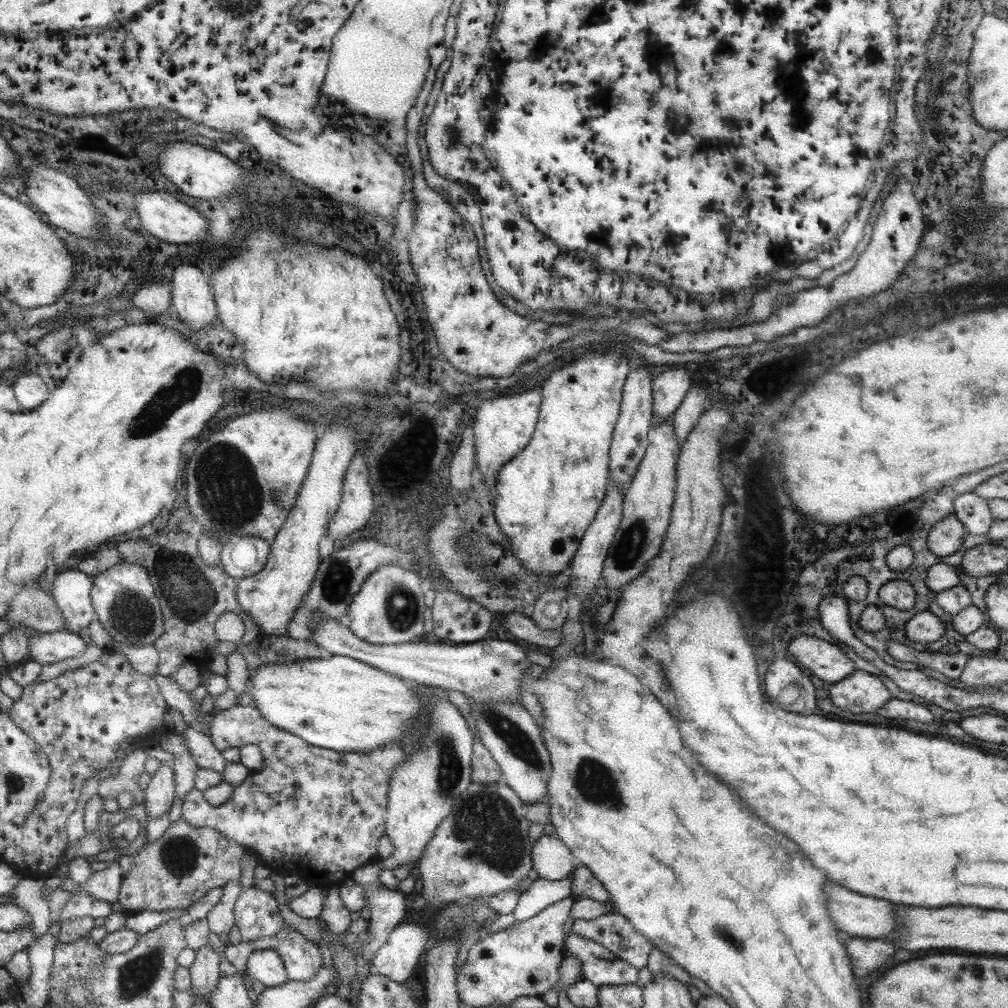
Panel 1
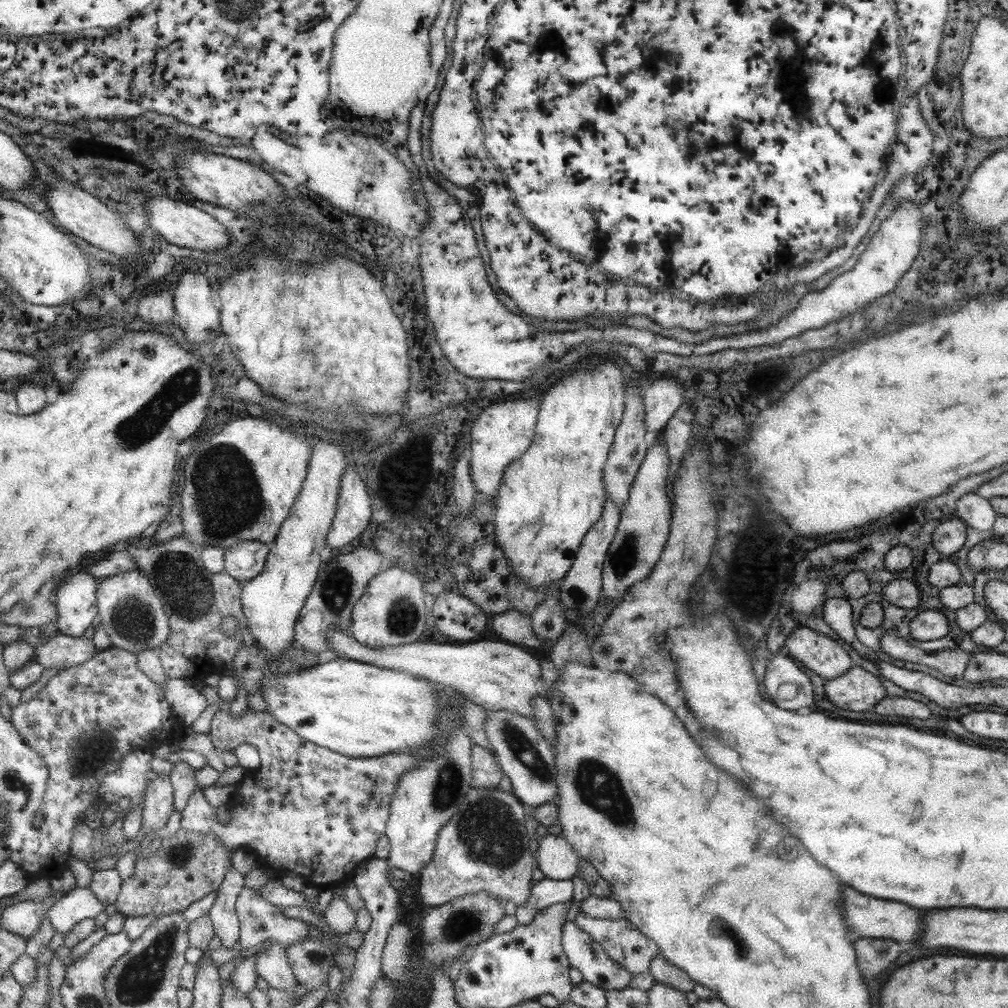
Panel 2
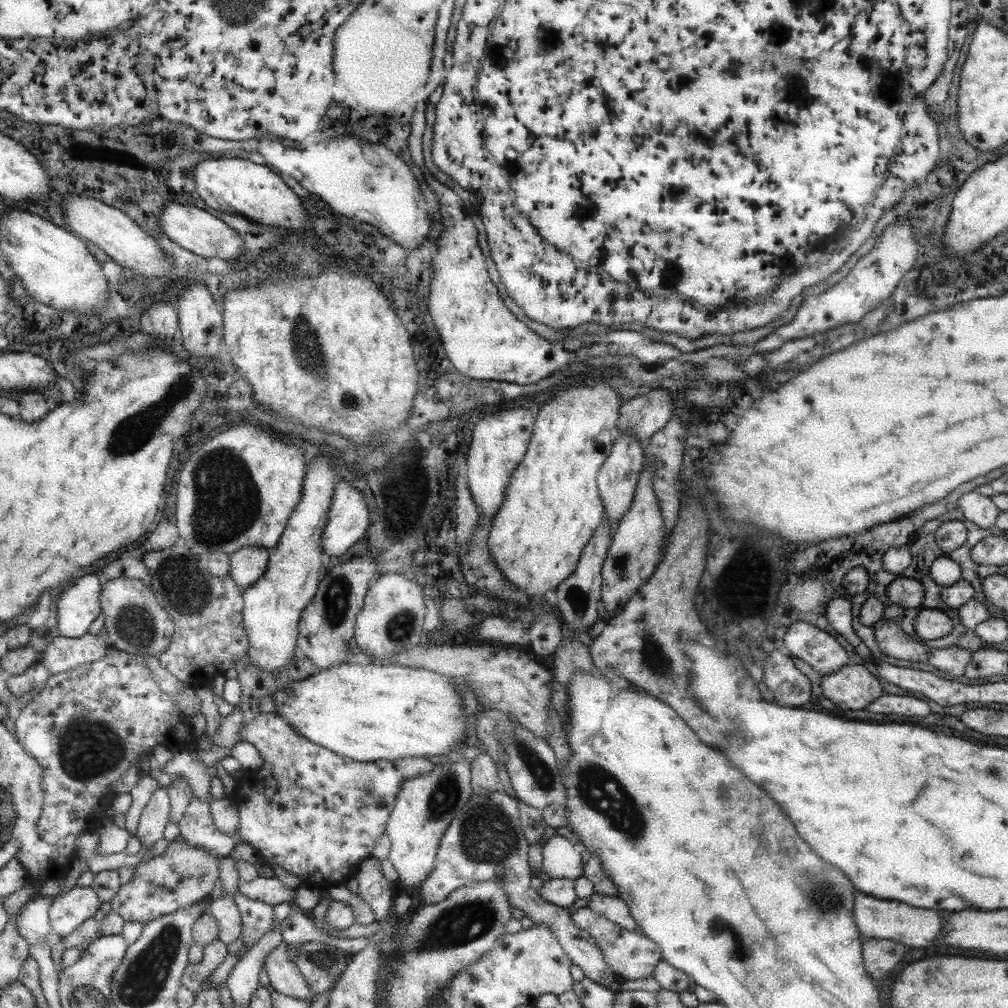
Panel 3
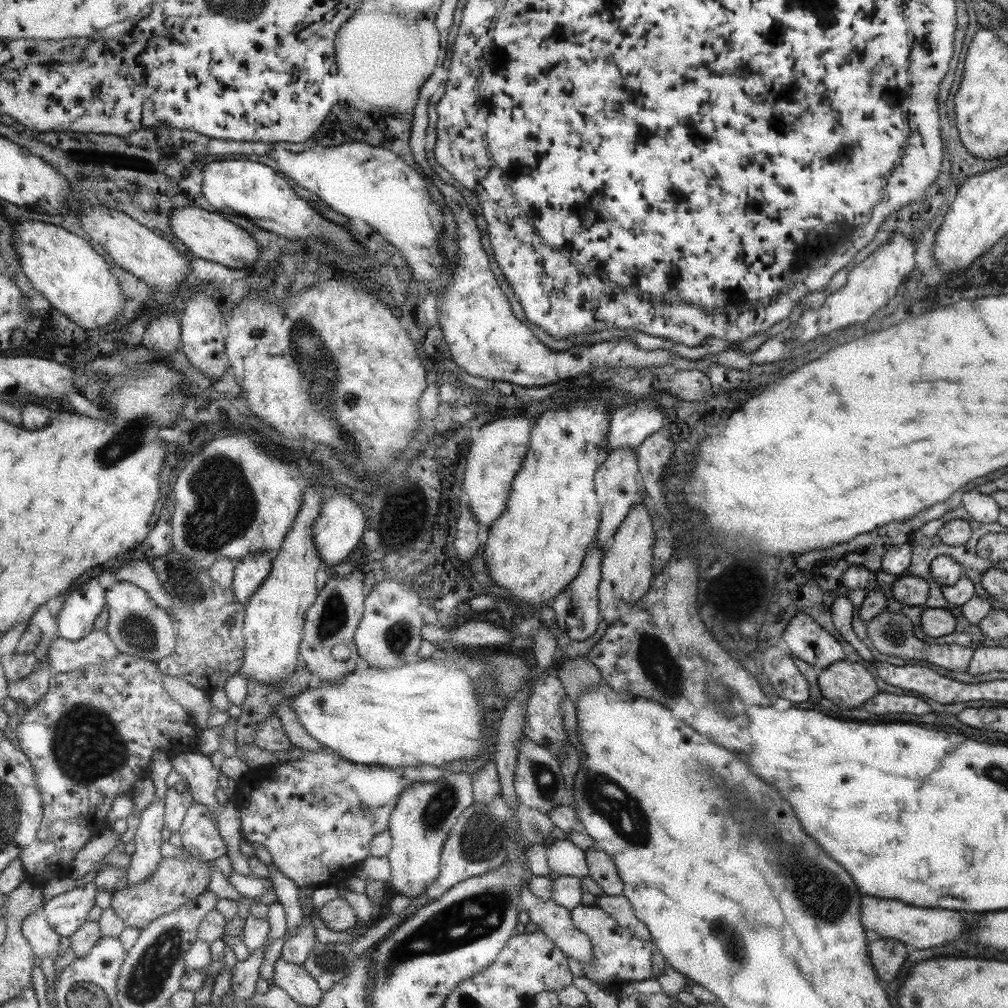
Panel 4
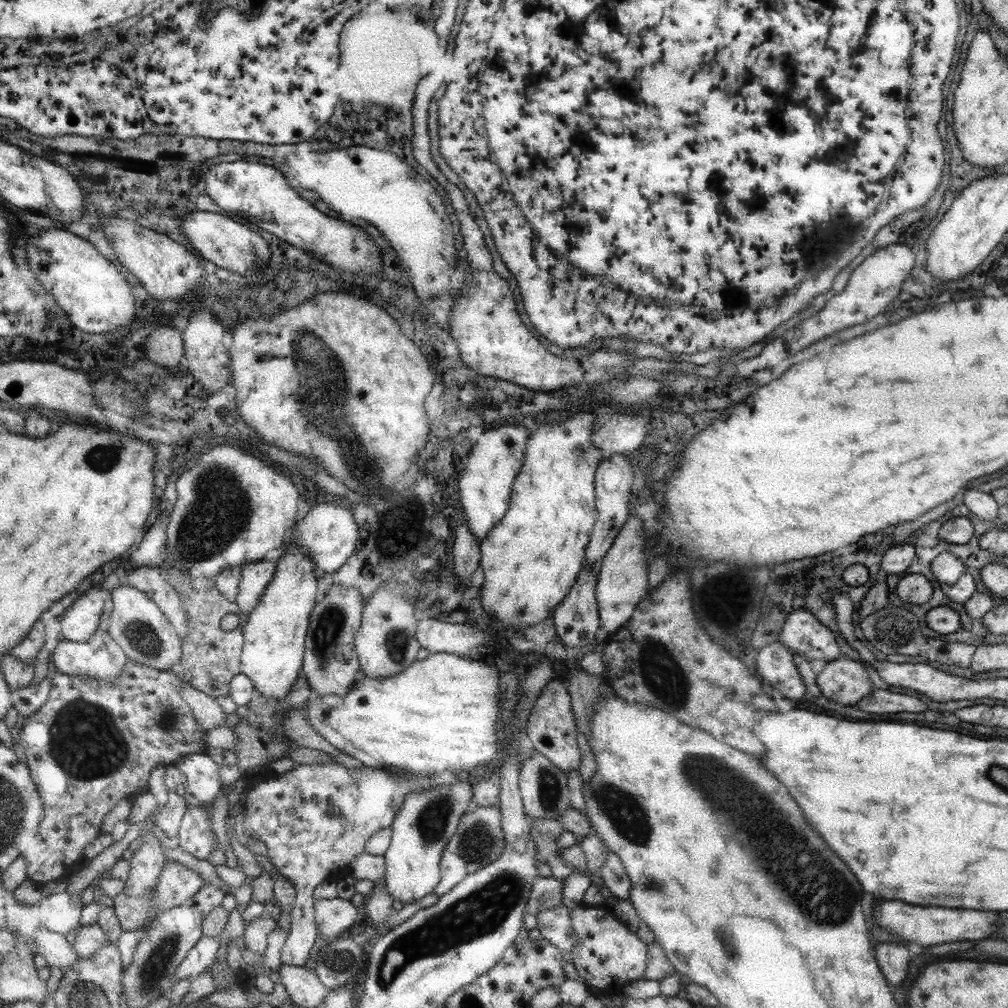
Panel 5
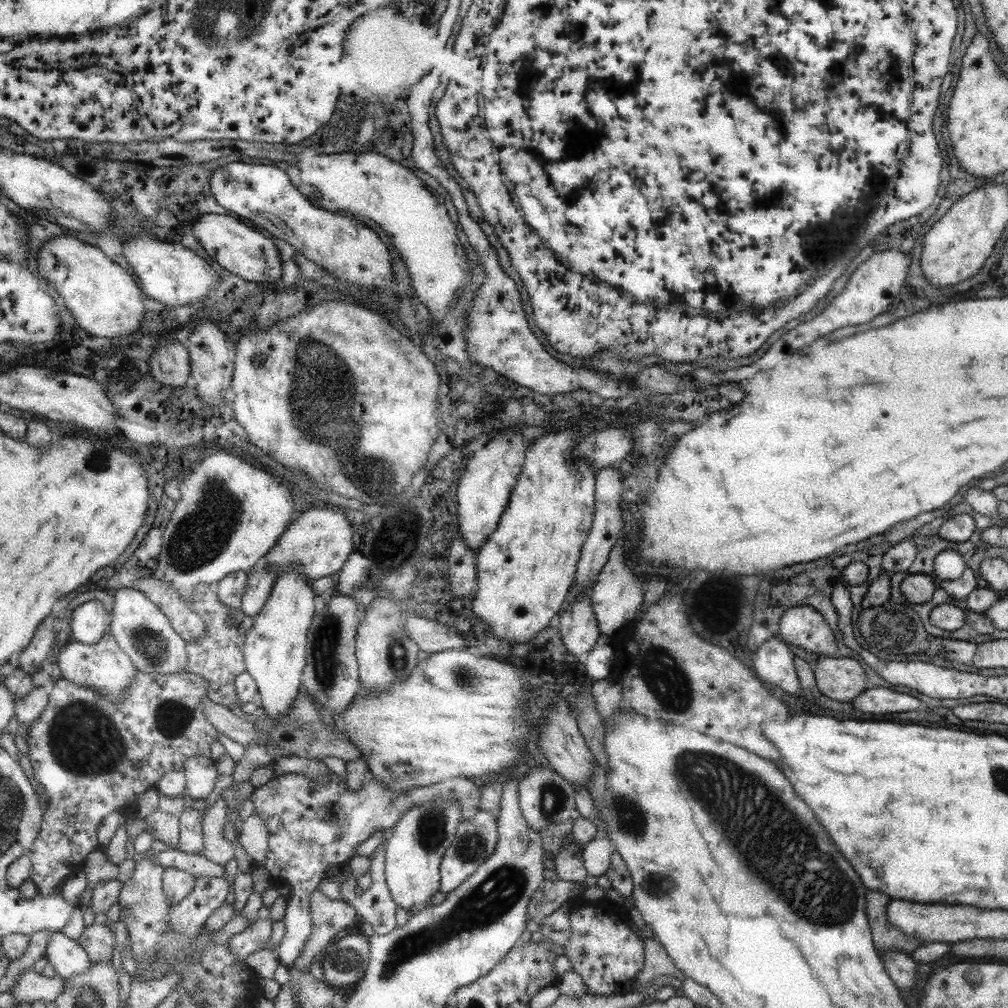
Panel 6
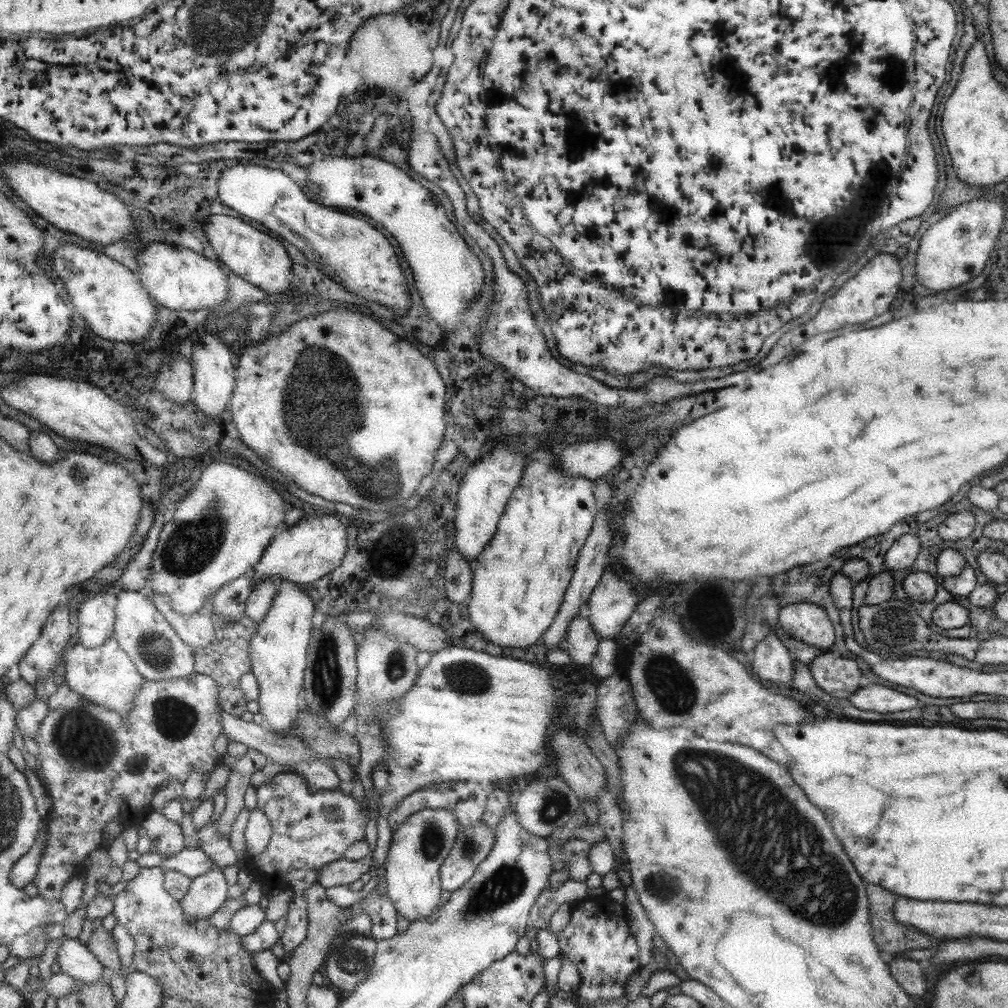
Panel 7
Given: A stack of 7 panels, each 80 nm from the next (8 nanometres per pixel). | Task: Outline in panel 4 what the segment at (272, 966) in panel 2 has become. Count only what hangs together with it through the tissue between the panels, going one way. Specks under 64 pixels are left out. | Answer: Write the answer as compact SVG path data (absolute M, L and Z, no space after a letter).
M281 954L274 962L272 983L279 986L297 1003L316 1007L324 996L317 982L303 964L287 962Z

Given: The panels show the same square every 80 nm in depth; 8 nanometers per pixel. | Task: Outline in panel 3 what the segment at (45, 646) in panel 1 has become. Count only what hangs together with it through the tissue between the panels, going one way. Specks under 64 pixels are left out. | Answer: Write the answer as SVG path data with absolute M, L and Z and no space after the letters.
M87 633L81 638L67 638L59 635L42 652L41 662L49 669L51 675L65 672L85 663L92 663L112 648L105 637Z

